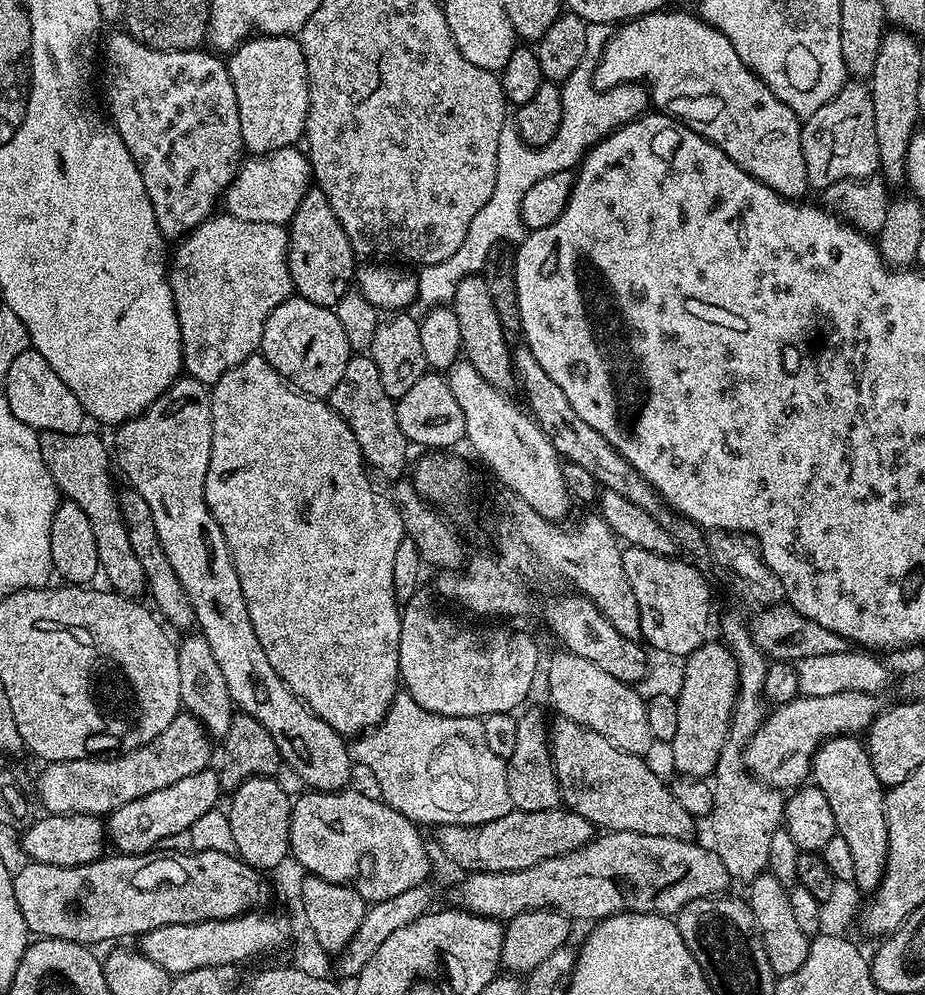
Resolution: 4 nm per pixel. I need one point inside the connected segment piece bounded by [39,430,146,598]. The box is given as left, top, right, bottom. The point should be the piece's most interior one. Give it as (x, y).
(78, 462)

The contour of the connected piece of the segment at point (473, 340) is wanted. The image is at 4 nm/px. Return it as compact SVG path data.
M483 275L467 276L458 282L458 290L454 290L454 298L450 305L454 310L454 318L458 318L458 330L462 330L463 355L496 388L511 389L518 377L512 366L513 349L508 348L506 330L498 318L498 310L494 310L492 295Z

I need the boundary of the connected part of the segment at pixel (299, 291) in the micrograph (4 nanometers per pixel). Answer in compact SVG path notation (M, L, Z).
M309 187L287 230L288 269L295 295L323 308L335 309L342 294L350 290L358 260L346 230L342 230L334 210L330 210L330 202L326 202L326 194L322 194L320 188Z

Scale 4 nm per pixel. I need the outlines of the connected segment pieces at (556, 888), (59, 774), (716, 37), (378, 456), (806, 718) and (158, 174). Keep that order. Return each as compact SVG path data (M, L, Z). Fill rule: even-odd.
M605 831L570 854L548 858L526 870L469 872L452 892L453 905L501 922L539 908L560 912L573 922L599 922L620 912L653 912L672 918L688 902L703 896L719 897L730 885L726 866L716 851L692 843L691 839Z
M181 711L179 716L158 734L149 744L141 744L139 748L125 751L125 756L112 754L107 758L89 758L86 760L54 760L43 765L40 777L36 780L36 792L40 795L40 804L48 814L65 816L71 812L103 817L122 806L126 802L134 802L138 798L146 798L146 794L154 794L154 790L162 790L166 786L174 786L181 778L190 778L190 774L198 774L209 767L208 759L212 756L213 741L207 728L200 719L191 712Z
M661 10L647 12L635 20L621 23L608 37L608 44L592 72L592 87L613 88L629 82L646 82L653 109L675 116L682 124L687 124L700 136L705 136L714 146L718 146L746 174L758 182L770 186L780 196L788 200L800 200L810 192L806 174L806 158L802 154L801 117L786 106L750 71L746 62L738 58L738 50L730 46L730 38L714 26L705 24L699 15L688 12Z
M371 355L351 356L346 362L342 379L326 397L326 402L342 418L342 422L350 426L350 434L354 434L354 442L358 442L364 463L373 473L381 472L389 482L396 482L409 471L410 442L402 434L402 426L398 426L396 401L390 398L390 394L386 394L382 377L378 374L378 366L374 366Z
M843 691L825 697L799 696L777 705L745 748L749 772L774 788L794 790L801 787L811 775L812 760L820 745L836 736L856 736L867 731L880 710L877 700L873 693Z
M119 31L114 33L109 40L107 37L102 44L104 100L108 103L106 116L110 123L115 126L116 133L122 138L126 150L130 150L130 158L134 158L134 162L138 166L138 174L142 174L142 186L146 186L146 194L150 194L150 206L154 206L154 218L158 222L158 230L164 236L165 241L176 242L195 230L203 220L208 219L217 211L224 191L228 189L230 182L236 177L237 170L240 169L246 149L242 142L242 122L238 122L238 98L234 98L234 82L228 73L227 63L211 51L208 53L204 52L205 50L194 48L190 50L151 48L135 40L133 36L129 36L127 31Z

